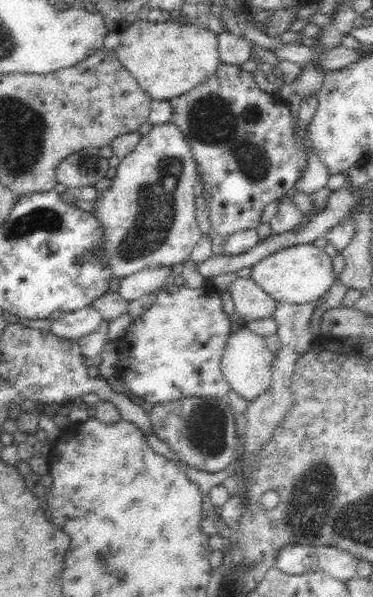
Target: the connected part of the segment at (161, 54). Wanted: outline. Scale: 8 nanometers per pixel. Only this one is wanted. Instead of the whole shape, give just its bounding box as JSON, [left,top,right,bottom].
[115,19,222,100]

